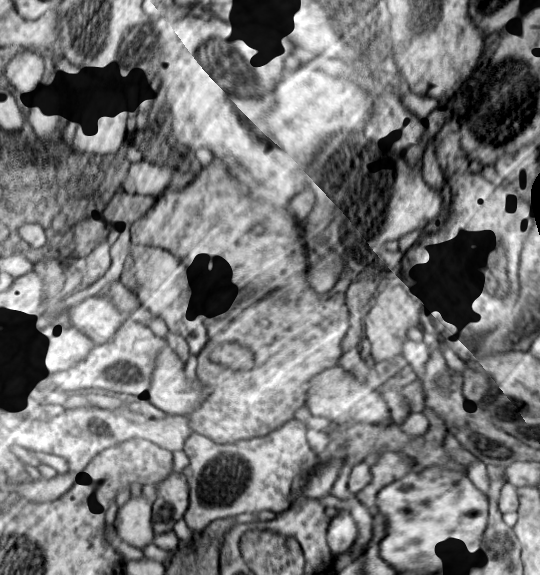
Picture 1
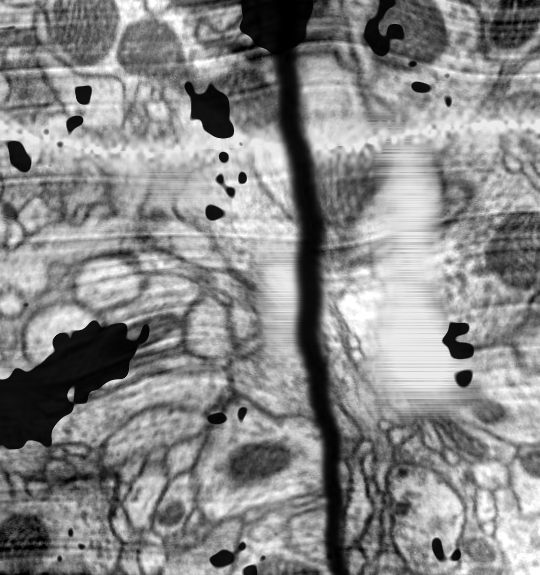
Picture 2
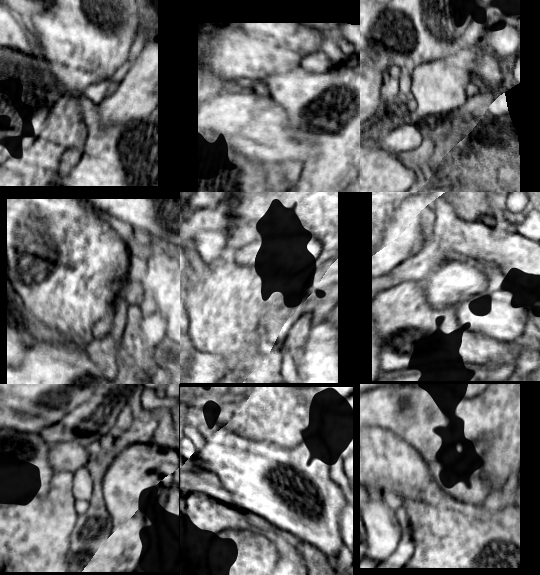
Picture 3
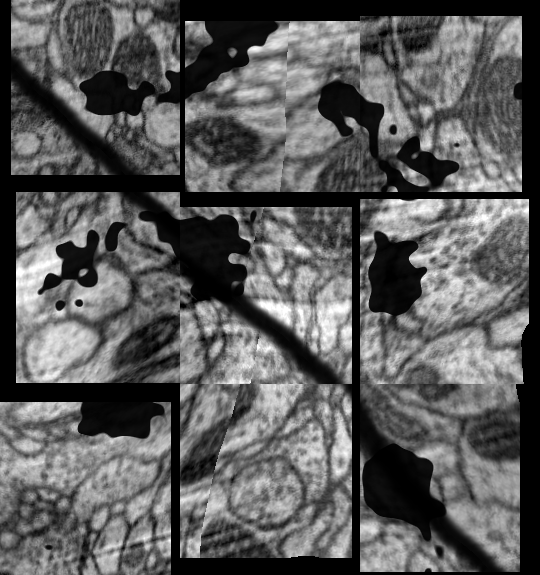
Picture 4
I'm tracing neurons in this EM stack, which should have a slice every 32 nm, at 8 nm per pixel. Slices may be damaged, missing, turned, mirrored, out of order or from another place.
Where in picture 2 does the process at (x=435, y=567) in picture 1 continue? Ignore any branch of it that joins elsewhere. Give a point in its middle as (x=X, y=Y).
(x=427, y=512)

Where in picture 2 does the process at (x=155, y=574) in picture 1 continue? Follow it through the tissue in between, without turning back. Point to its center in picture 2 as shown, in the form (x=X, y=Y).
(x=151, y=559)

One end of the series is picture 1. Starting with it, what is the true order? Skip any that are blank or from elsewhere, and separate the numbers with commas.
1, 3, 4, 2

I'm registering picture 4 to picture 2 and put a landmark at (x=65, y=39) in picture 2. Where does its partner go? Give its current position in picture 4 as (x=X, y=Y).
(x=71, y=55)

